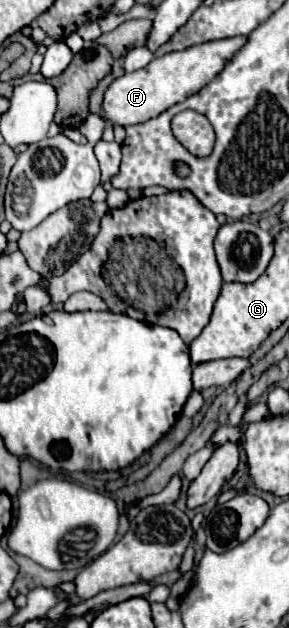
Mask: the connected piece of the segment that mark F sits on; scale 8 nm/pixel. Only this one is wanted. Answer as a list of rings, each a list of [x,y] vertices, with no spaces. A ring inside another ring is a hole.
[[[244,36],[204,42],[186,48],[182,52],[170,52],[162,58],[154,58],[146,68],[140,68],[136,72],[130,74],[126,72],[124,76],[116,78],[104,94],[104,102],[102,102],[104,120],[112,126],[126,128],[160,116],[170,106],[186,100],[188,96],[196,94],[200,88],[204,88],[226,66],[226,62],[244,46],[244,42],[246,42]]]

